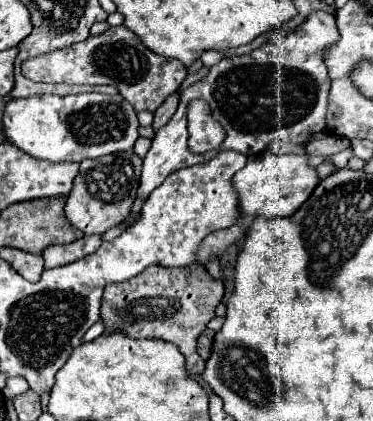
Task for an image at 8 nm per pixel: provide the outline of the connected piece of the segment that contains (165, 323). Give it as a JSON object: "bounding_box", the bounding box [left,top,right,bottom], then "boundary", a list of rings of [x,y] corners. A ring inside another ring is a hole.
{"bounding_box":[101,263,223,375],"boundary":[[[201,263],[183,269],[163,269],[157,265],[125,283],[107,285],[101,301],[101,319],[107,325],[105,333],[123,331],[131,337],[159,337],[179,345],[187,359],[187,371],[201,375],[205,359],[197,353],[197,339],[215,317],[215,307],[221,303],[223,293],[223,283],[211,279]]]}

